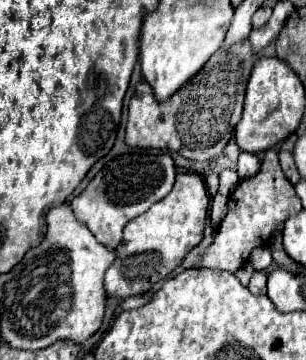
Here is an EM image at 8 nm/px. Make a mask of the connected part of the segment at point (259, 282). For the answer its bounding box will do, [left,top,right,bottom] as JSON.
[249,270,267,294]

